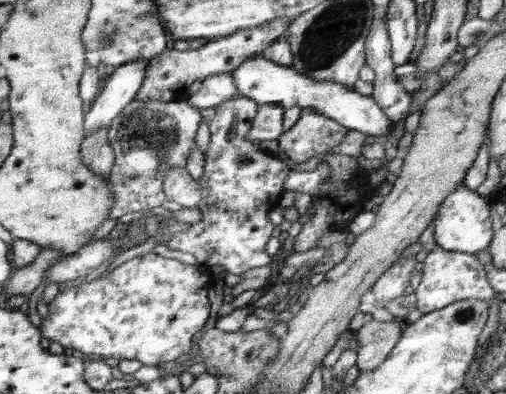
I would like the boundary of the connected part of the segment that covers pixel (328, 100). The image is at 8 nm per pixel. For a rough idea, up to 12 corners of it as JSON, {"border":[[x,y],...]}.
{"border":[[250,56],[230,74],[260,105],[314,109],[387,141],[372,96]]}

